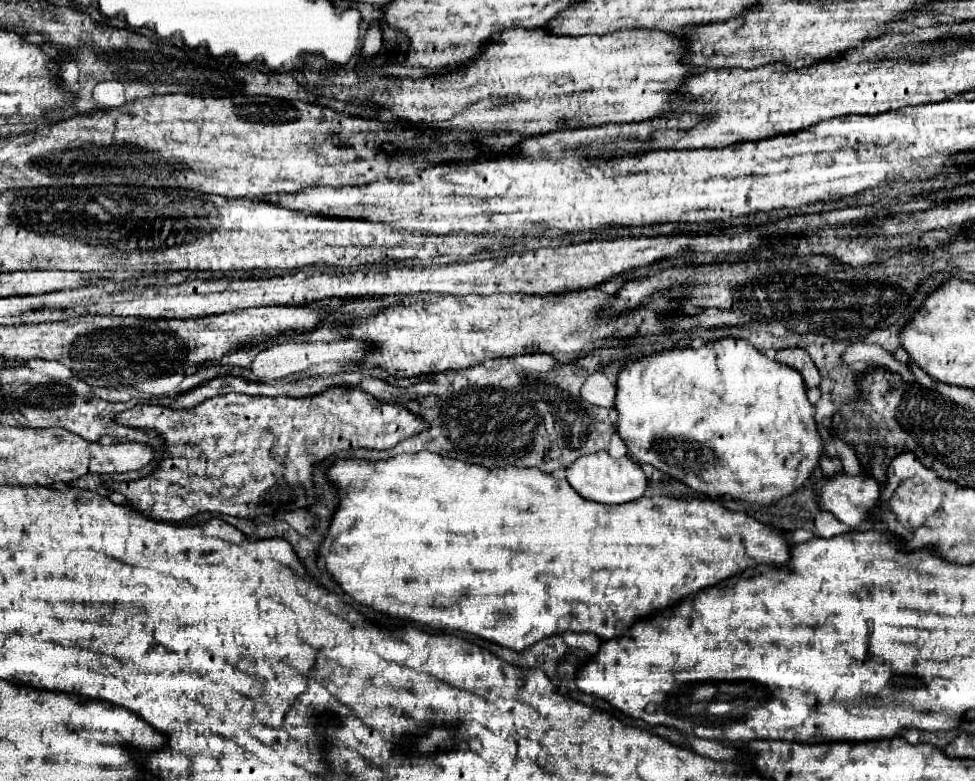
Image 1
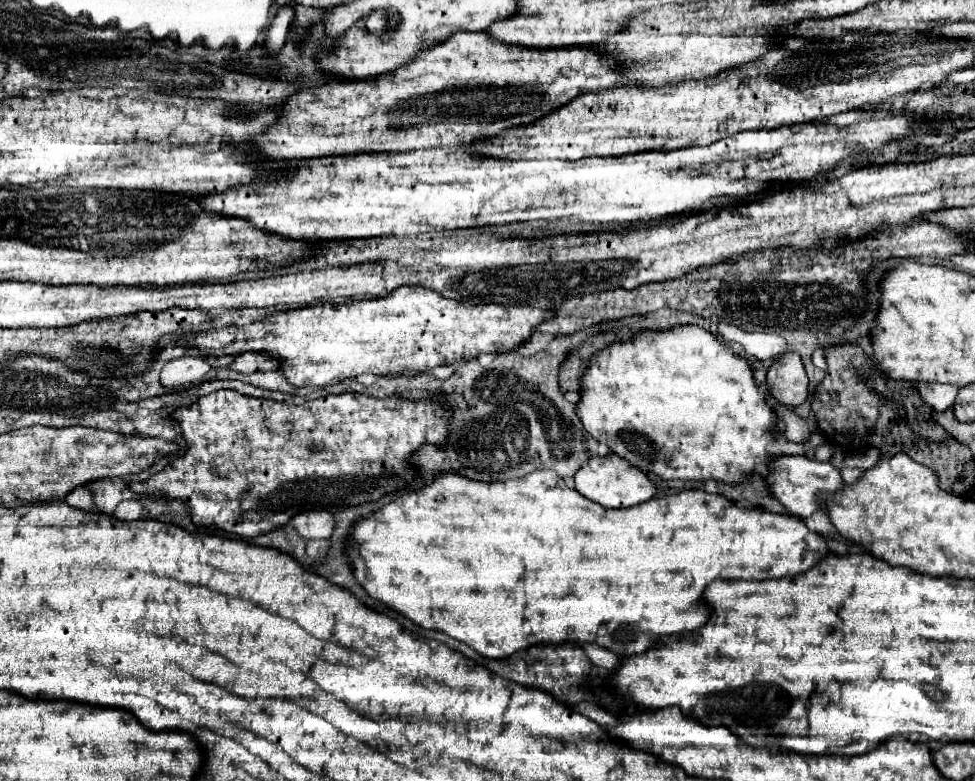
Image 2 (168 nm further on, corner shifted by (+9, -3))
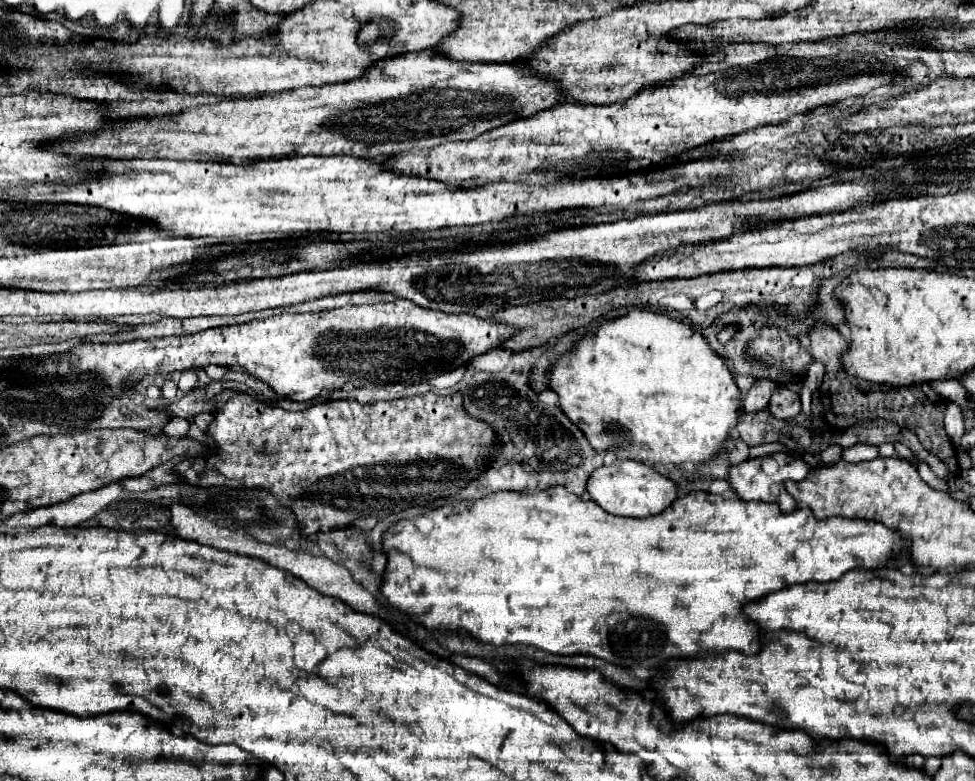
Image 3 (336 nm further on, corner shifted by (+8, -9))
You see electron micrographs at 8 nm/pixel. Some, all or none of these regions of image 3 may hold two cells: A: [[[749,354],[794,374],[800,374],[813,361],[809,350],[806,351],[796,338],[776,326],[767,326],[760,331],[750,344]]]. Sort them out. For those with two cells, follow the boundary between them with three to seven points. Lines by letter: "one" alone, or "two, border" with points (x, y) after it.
A: one

